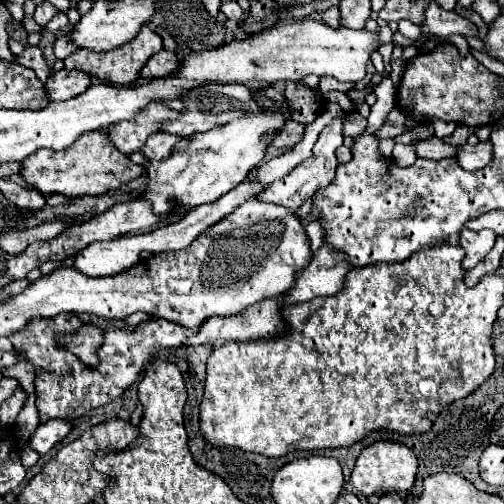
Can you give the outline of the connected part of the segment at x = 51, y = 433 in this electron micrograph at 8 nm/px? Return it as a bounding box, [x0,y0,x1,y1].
[30,420,72,454]

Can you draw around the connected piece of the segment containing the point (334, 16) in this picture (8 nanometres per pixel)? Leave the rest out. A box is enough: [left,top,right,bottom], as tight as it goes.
[322,6,340,28]

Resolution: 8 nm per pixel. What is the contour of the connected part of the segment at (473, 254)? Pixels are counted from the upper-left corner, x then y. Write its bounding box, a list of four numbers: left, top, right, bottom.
[460,228,496,270]

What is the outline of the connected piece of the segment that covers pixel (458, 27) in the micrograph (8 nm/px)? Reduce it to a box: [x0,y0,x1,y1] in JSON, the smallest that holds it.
[422,2,478,38]

